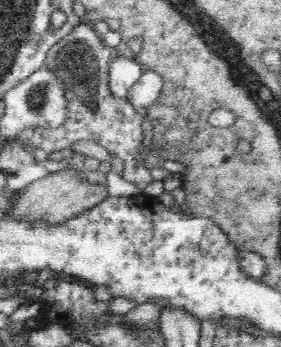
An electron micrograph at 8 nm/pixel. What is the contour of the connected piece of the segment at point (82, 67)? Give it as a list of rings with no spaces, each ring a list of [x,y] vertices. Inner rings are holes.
[[[83,21],[79,26],[55,43],[48,52],[44,65],[64,82],[64,93],[68,98],[68,115],[63,126],[51,128],[33,127],[24,130],[17,140],[22,145],[41,148],[45,152],[59,152],[71,148],[79,141],[91,141],[105,148],[124,162],[123,177],[137,189],[143,191],[154,181],[146,166],[140,164],[136,151],[143,141],[143,117],[137,113],[130,101],[117,99],[109,86],[110,63],[114,51],[106,45],[92,24]]]

